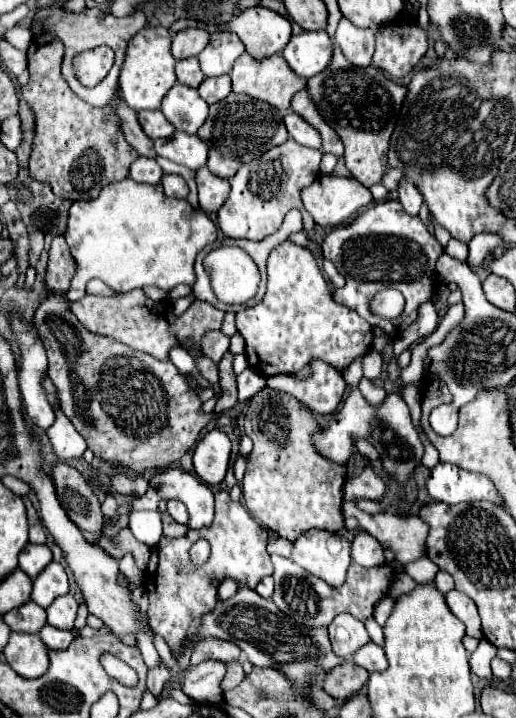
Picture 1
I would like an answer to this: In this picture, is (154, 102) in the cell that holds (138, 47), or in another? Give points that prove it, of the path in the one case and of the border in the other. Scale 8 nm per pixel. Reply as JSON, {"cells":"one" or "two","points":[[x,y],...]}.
{"cells":"one","points":[[149,75]]}

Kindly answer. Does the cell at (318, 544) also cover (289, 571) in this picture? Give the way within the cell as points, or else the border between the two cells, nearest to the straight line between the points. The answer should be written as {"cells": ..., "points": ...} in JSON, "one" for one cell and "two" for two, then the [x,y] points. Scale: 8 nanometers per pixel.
{"cells":"two","points":[[290,558],[295,564],[309,572],[309,574],[320,578],[329,586],[335,588],[345,583],[347,570],[352,563]]}

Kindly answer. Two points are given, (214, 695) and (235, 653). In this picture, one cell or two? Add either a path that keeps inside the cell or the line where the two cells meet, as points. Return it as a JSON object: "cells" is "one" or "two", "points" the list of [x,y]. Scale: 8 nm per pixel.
{"cells":"two","points":[[188,663],[190,665],[197,665],[201,662],[204,662],[205,660],[218,660],[219,662],[226,663]]}

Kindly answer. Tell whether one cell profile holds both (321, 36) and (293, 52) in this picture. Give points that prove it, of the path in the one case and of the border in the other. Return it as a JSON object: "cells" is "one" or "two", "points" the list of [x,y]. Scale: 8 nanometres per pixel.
{"cells":"one","points":[[299,65],[292,60]]}

